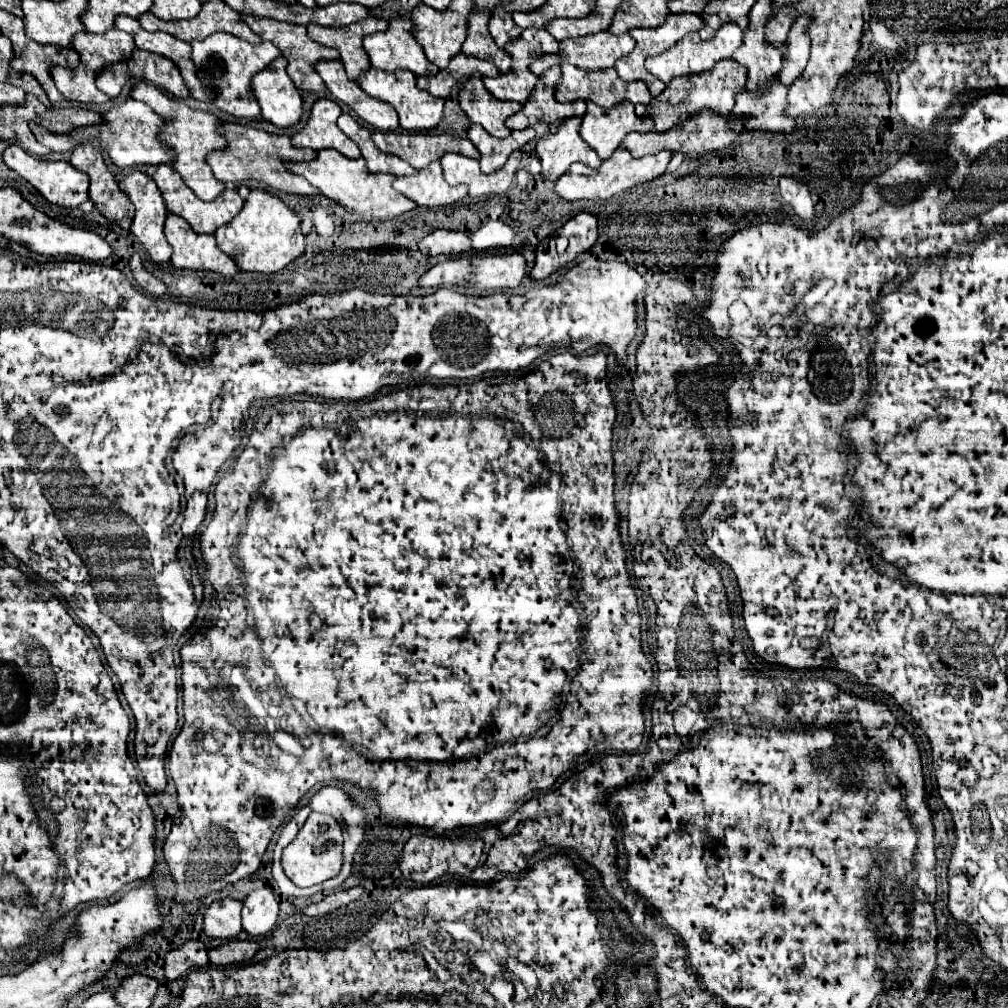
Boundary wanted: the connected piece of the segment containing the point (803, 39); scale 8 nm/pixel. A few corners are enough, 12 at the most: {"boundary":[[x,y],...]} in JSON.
{"boundary":[[799,15],[787,37],[777,75],[789,87],[807,65],[813,15]]}

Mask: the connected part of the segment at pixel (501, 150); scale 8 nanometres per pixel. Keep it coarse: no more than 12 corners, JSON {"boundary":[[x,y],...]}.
{"boundary":[[473,125],[467,137],[481,153],[481,171],[501,169],[519,149],[513,137],[493,137]]}

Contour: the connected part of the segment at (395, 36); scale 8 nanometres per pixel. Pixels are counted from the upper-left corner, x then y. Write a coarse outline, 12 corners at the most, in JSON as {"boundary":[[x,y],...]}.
{"boundary":[[411,19],[363,37],[371,65],[435,75]]}

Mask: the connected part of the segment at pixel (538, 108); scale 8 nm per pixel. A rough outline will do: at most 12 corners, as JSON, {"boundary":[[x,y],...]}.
{"boundary":[[559,65],[537,79],[523,109],[507,119],[509,129],[561,117],[555,85]]}

